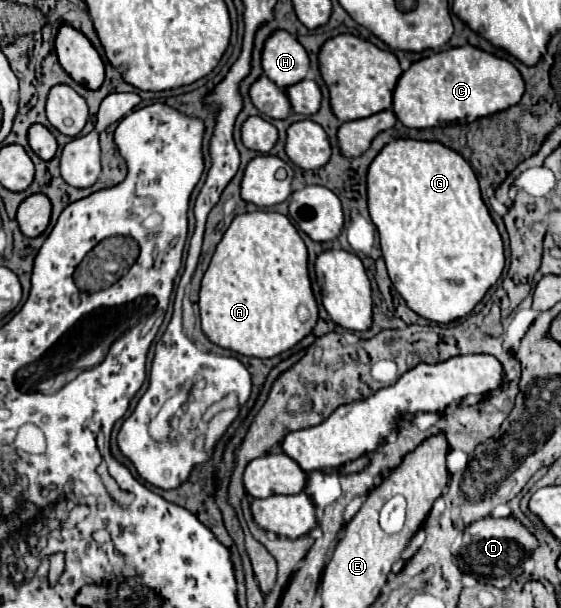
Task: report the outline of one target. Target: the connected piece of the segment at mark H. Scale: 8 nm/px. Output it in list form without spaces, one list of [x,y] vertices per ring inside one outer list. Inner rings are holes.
[[[277,30],[265,42],[263,70],[277,86],[289,88],[307,76],[309,56],[295,36],[285,30]]]

